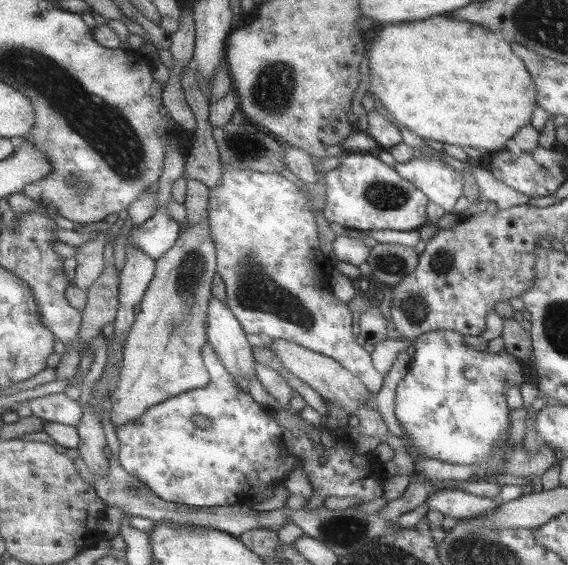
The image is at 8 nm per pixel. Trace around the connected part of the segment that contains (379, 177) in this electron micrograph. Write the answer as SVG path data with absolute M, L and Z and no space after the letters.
M344 151L340 154L340 163L326 172L329 202L324 210L328 222L336 222L344 228L357 231L373 231L374 229L410 230L418 229L427 223L426 205L429 201L411 182L404 180L390 166L382 163L375 153L358 153Z

